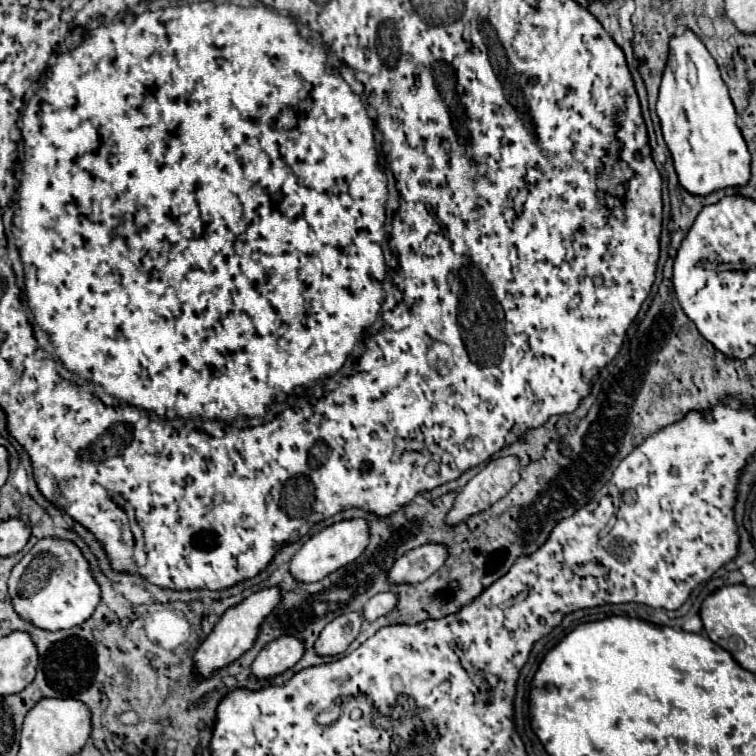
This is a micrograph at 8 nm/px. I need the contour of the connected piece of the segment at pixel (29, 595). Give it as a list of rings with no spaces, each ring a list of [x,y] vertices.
[[[39,540],[9,576],[9,596],[15,612],[41,630],[65,630],[85,622],[99,604],[99,584],[91,576],[81,550],[65,540]]]

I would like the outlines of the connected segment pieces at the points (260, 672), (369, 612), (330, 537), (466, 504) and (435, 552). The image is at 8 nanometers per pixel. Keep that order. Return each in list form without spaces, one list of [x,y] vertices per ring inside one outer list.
[[[281,636],[267,644],[251,664],[251,676],[257,680],[269,680],[277,674],[293,668],[303,656],[303,644],[293,636]]]
[[[385,592],[385,594],[377,594],[373,596],[367,606],[363,608],[363,620],[365,622],[373,622],[379,616],[387,616],[391,610],[395,608],[395,594],[393,592]]]
[[[361,518],[359,520],[343,520],[339,524],[333,524],[329,528],[323,528],[317,534],[313,534],[301,546],[301,550],[293,556],[293,560],[289,564],[289,572],[297,582],[305,582],[305,584],[319,582],[325,576],[329,576],[331,572],[357,560],[365,548],[367,548],[367,522]]]
[[[513,456],[491,460],[467,486],[457,494],[453,508],[449,510],[445,524],[459,526],[469,516],[487,510],[491,504],[501,500],[519,482],[519,462]]]
[[[425,544],[421,548],[415,548],[395,560],[387,572],[387,582],[395,586],[423,582],[443,566],[445,558],[447,548],[439,548],[439,544]]]

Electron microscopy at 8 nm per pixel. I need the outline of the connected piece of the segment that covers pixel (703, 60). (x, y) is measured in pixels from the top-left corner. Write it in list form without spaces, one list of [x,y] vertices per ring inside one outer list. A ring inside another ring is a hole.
[[[689,28],[681,36],[671,36],[669,40],[669,58],[659,86],[657,116],[679,174],[679,182],[687,192],[705,196],[713,190],[747,184],[751,176],[751,156],[737,126],[737,112],[729,98],[727,86],[721,80],[717,62]],[[689,62],[695,66],[697,84],[689,82]]]

